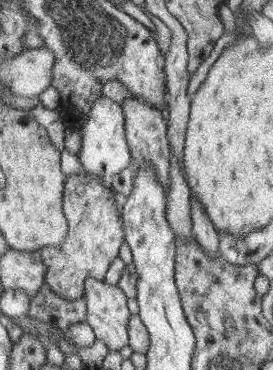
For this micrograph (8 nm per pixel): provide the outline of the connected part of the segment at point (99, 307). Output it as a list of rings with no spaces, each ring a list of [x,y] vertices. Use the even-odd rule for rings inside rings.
[[[89,277],[84,282],[86,320],[96,340],[109,351],[120,351],[128,346],[128,323],[131,315],[124,290],[118,285]]]

